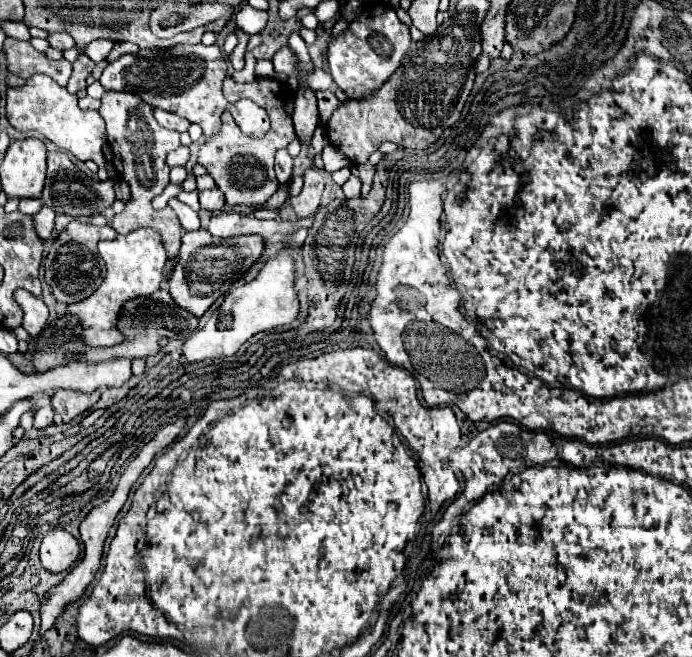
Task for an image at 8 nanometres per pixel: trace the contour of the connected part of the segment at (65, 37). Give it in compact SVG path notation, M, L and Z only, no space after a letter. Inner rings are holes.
M52 33L52 35L48 35L48 43L50 43L50 47L64 51L66 47L74 45L74 39L68 33Z

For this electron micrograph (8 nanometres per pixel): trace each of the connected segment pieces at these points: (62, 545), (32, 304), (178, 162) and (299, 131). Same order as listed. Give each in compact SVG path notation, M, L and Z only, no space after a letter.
M50 529L40 547L42 567L50 573L68 571L80 557L80 543L64 529Z
M18 289L16 291L16 301L22 305L24 309L24 329L36 337L44 325L46 325L46 319L48 319L48 307L42 299L36 299L34 295L26 293L24 289Z
M180 145L180 149L176 149L176 151L172 151L168 155L168 161L166 163L170 167L184 167L188 163L188 159L190 159L190 149L184 147L184 145Z
M302 85L296 91L294 101L294 131L300 143L306 143L312 139L314 129L318 125L318 107L316 107L316 95L310 89L304 89Z

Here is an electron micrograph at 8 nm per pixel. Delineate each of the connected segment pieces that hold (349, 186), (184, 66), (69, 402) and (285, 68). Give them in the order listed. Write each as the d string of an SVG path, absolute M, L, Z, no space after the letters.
M350 177L344 185L342 185L342 191L344 191L344 195L348 197L348 199L352 199L352 197L360 197L360 179L358 177Z
M176 45L170 49L140 49L136 55L122 55L106 67L100 85L106 91L138 93L148 105L172 111L190 123L198 123L204 137L214 137L220 131L220 117L228 111L230 103L222 95L222 81L226 79L226 59L218 45Z
M58 391L52 397L54 411L62 417L64 423L70 423L74 417L86 413L100 399L100 391L94 393L76 393L76 391Z
M282 47L274 57L272 57L272 63L274 63L274 69L278 73L286 73L286 75L292 75L296 73L296 57L292 55L292 51L288 47Z

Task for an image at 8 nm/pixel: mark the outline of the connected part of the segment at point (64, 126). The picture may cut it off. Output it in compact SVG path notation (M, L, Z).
M34 75L26 81L24 87L8 89L6 93L6 117L10 125L20 131L38 131L46 139L50 139L60 149L72 153L80 161L92 159L100 169L108 169L110 177L114 177L114 167L106 163L102 155L102 147L106 143L104 121L98 111L84 111L78 107L78 97L70 95L64 87L52 81L46 75Z

